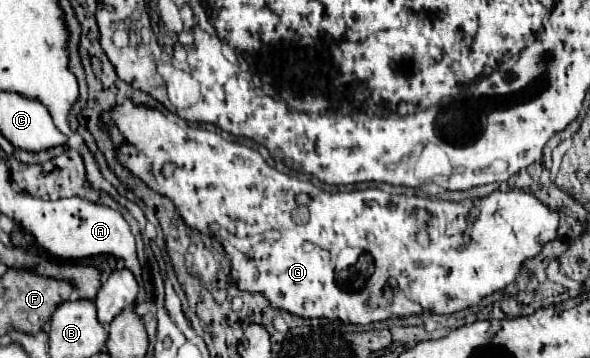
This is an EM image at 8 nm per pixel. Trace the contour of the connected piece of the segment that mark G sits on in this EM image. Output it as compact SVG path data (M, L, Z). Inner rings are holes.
M127 100L123 106L115 108L111 116L129 144L129 150L125 154L117 154L119 162L135 176L139 176L151 190L171 198L187 226L209 232L211 222L215 222L227 232L281 232L281 240L267 240L253 248L253 262L257 270L251 270L249 262L245 260L235 260L235 248L227 240L221 240L221 244L231 256L231 274L239 290L261 292L271 302L271 306L287 310L301 318L339 318L351 324L387 320L393 318L389 310L391 296L395 296L399 290L405 292L413 302L419 302L425 312L453 314L479 304L487 294L503 290L507 284L511 284L517 278L523 260L539 254L541 246L553 240L557 234L557 212L551 212L533 194L523 190L497 190L491 196L479 199L475 203L475 207L479 208L479 216L471 226L473 244L464 244L469 211L461 202L425 200L419 196L391 196L379 188L353 190L343 194L337 192L335 198L335 194L321 192L309 180L271 168L253 148L247 148L239 142L229 142L213 130L177 124L163 116L159 110L135 106ZM421 206L425 206L429 212L429 245L425 248L421 248L415 240L415 214ZM347 250L359 252L353 264L349 264L349 260L343 260L343 254Z

